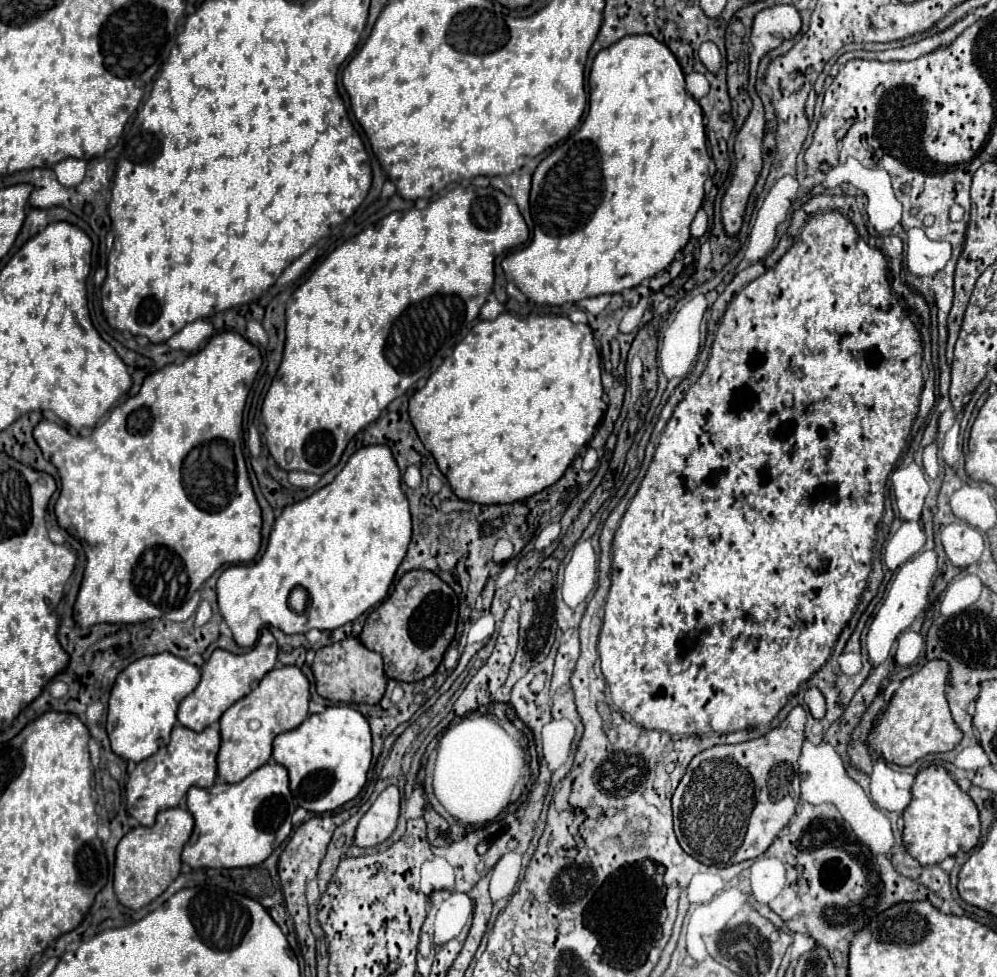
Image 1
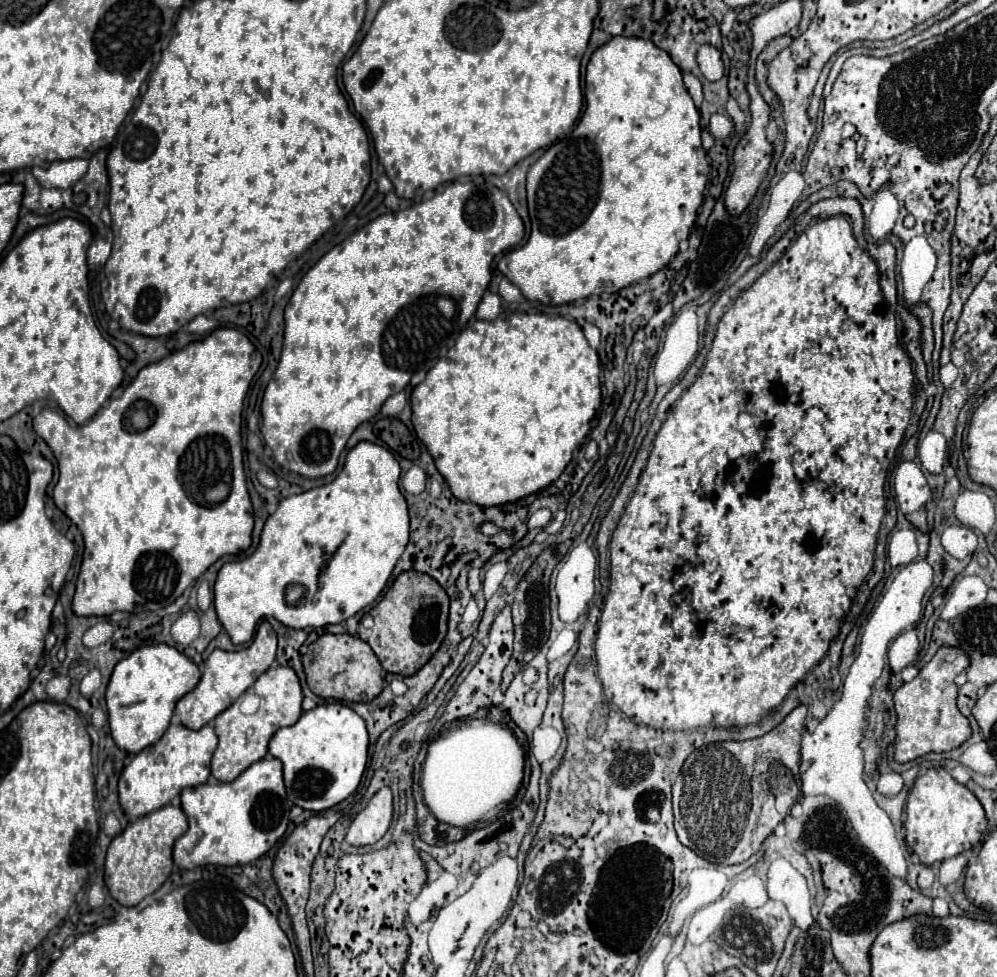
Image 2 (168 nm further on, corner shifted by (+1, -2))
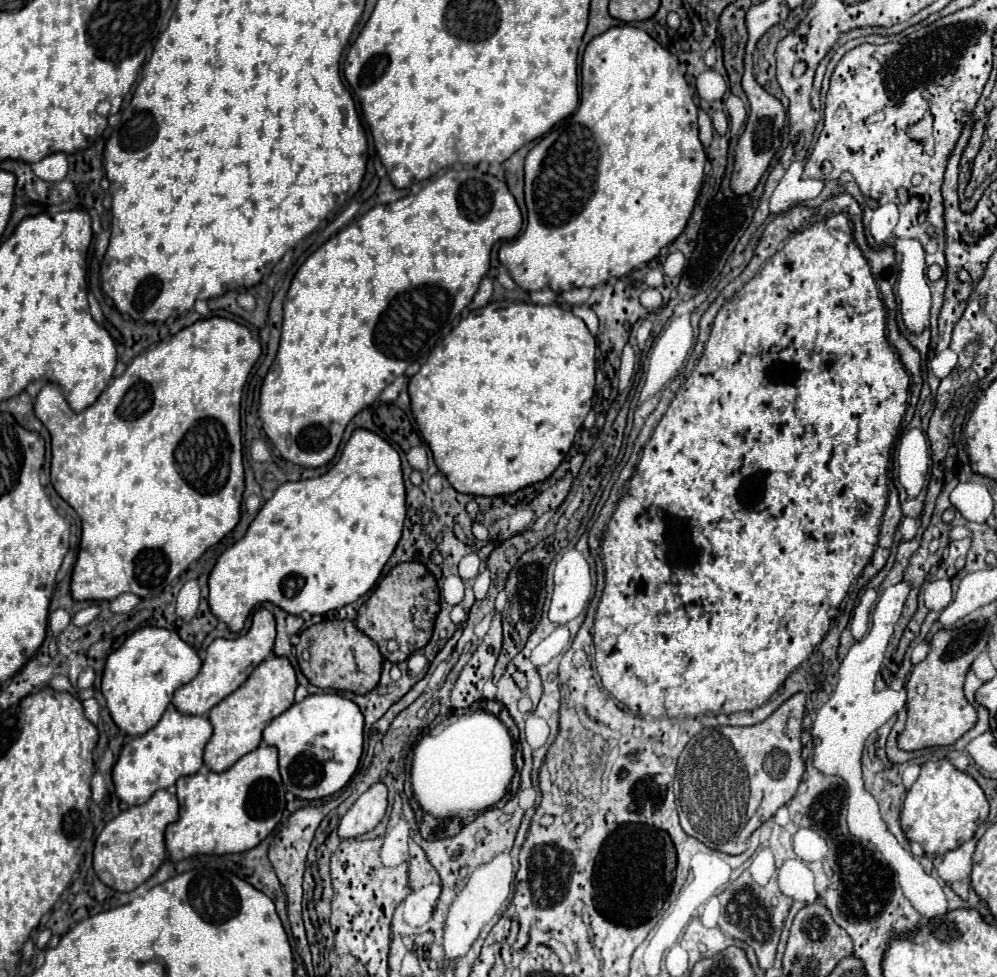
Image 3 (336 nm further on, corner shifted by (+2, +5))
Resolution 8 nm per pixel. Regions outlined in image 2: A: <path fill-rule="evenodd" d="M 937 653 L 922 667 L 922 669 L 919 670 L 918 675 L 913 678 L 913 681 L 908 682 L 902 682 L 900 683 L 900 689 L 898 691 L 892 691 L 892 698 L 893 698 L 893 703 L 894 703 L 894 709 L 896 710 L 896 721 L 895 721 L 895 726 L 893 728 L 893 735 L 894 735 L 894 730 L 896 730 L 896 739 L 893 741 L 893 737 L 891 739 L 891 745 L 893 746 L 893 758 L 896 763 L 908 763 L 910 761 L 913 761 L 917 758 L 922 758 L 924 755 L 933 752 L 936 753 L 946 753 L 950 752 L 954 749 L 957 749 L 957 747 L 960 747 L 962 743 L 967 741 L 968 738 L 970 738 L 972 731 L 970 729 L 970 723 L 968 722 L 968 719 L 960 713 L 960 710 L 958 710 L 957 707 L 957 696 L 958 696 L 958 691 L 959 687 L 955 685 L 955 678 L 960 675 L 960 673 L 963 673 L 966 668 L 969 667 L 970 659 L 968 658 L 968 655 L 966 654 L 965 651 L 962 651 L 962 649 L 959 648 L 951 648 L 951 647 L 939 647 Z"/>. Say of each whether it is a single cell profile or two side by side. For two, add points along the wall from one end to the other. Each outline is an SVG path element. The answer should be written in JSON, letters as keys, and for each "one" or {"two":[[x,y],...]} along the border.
{"A":"one"}

